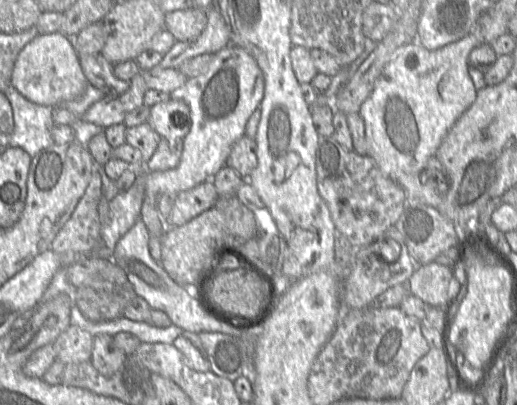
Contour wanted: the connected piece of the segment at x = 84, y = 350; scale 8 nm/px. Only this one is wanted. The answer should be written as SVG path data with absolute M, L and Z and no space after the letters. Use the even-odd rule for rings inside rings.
M69 325L54 341L56 359L64 365L91 360L93 336L75 325Z

